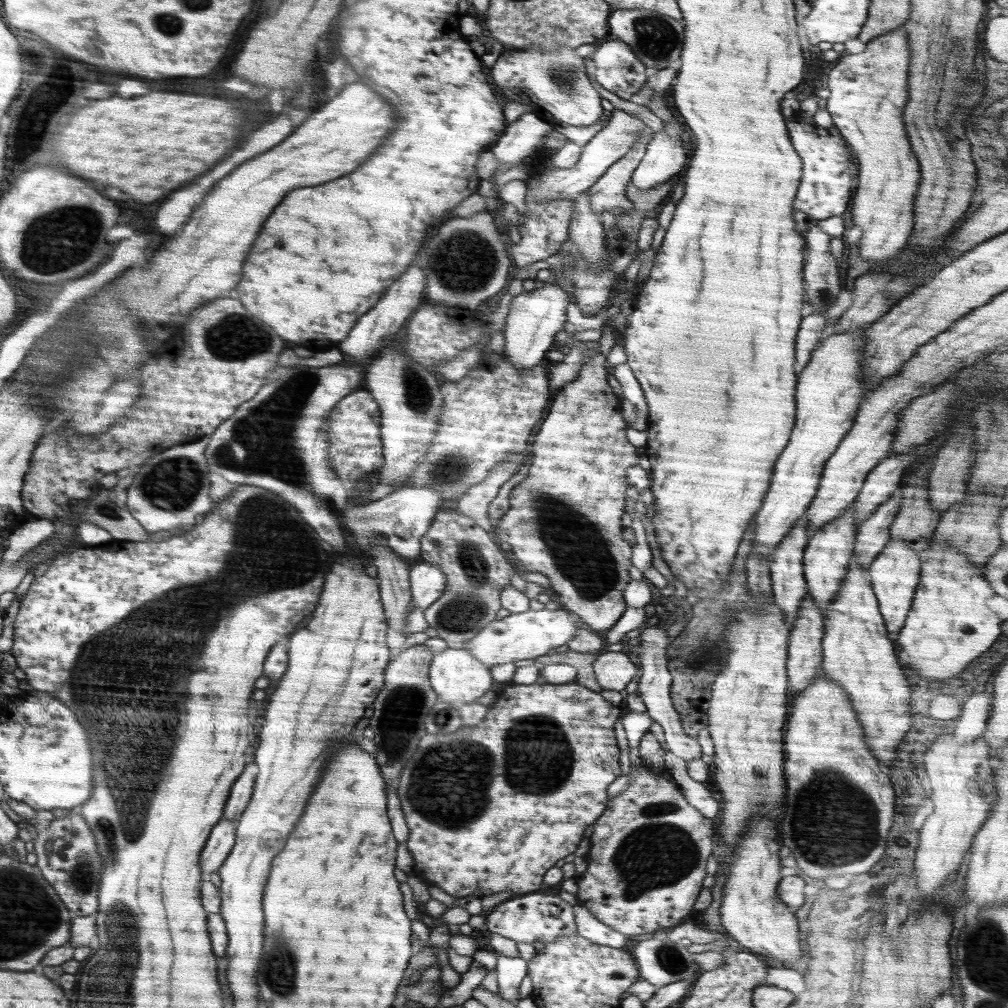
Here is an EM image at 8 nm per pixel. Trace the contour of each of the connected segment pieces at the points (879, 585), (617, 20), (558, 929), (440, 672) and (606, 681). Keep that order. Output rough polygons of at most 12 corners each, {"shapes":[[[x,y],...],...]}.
{"shapes":[[[890,541],[869,564],[887,631],[906,622],[922,562]],[[648,9],[610,13],[609,36],[648,70],[678,63],[685,22]],[[532,892],[486,913],[490,932],[544,944],[578,933],[574,906]],[[448,646],[429,682],[453,708],[477,703],[494,684],[490,666]],[[604,650],[592,663],[602,690],[634,686],[639,669],[623,651]]]}

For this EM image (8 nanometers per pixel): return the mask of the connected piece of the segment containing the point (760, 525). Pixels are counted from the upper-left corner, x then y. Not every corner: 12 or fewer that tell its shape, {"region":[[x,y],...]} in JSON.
{"region":[[863,331],[797,375],[795,425],[754,518],[769,556],[805,514],[865,396]]}

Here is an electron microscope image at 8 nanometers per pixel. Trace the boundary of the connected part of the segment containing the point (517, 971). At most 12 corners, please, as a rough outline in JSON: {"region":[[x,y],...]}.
{"region":[[497,955],[500,996],[515,1006],[527,975],[522,958]]}

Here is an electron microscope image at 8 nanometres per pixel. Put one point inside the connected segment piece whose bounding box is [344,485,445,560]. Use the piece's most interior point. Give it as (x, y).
(402, 518)

